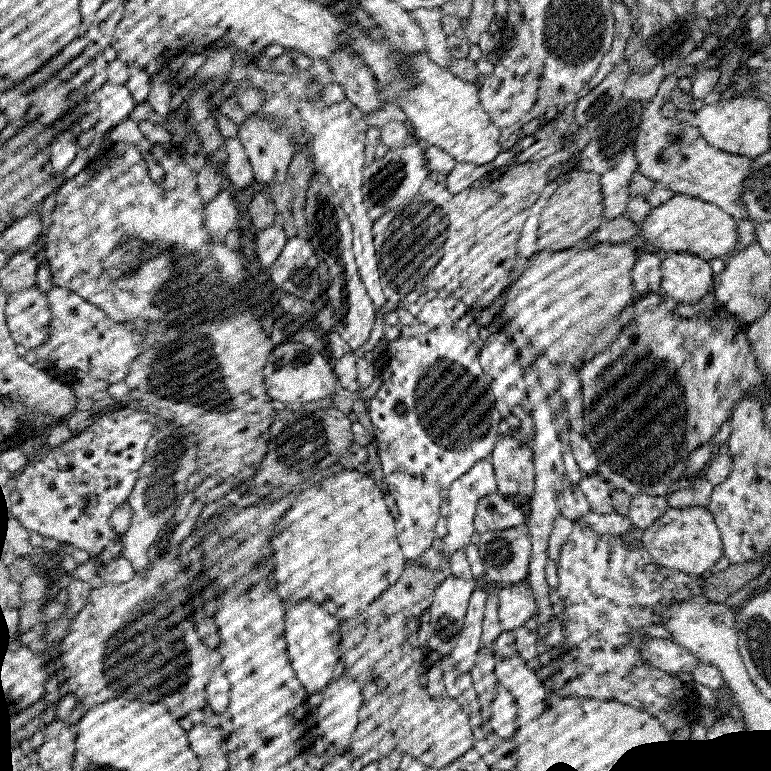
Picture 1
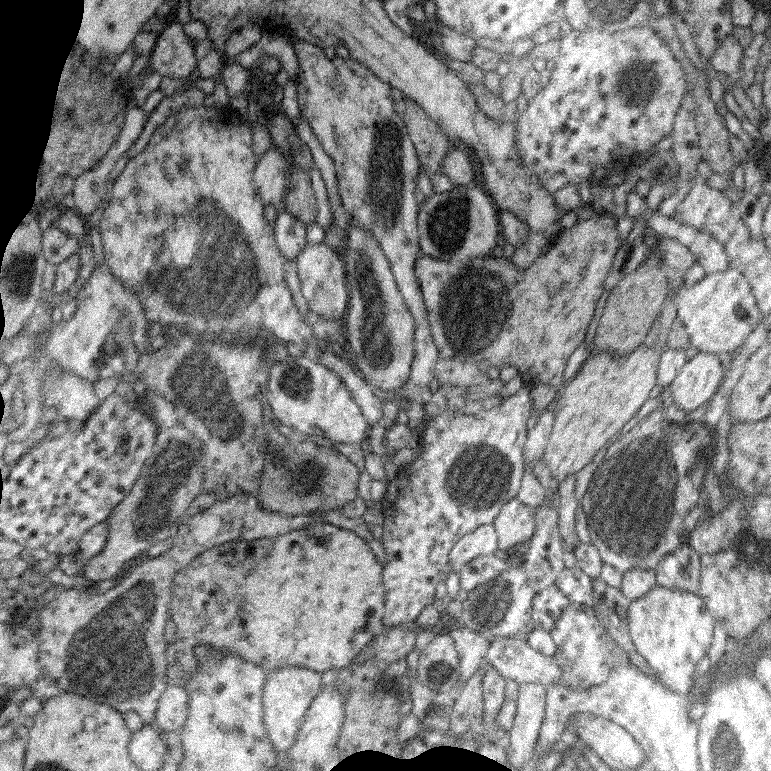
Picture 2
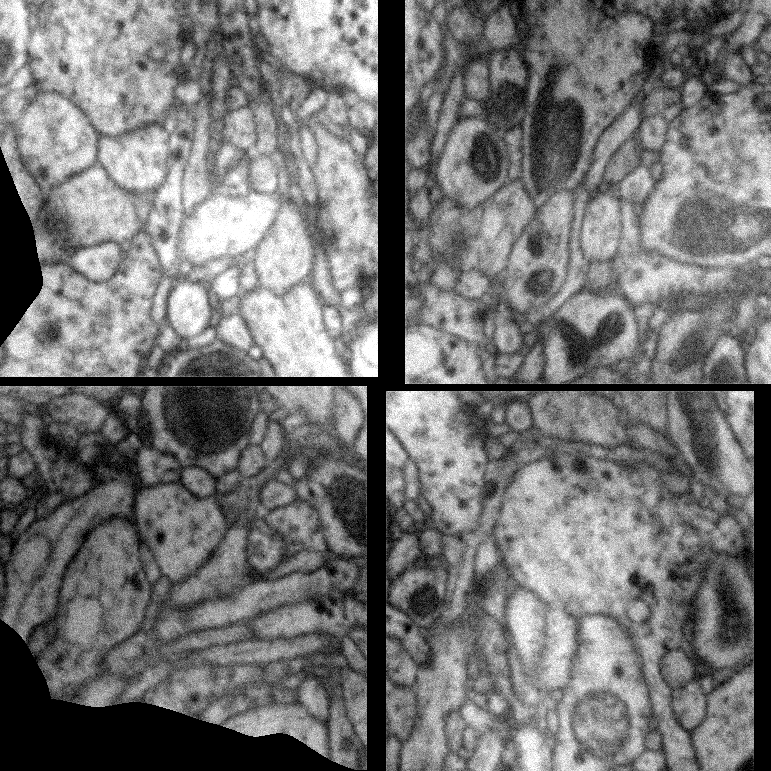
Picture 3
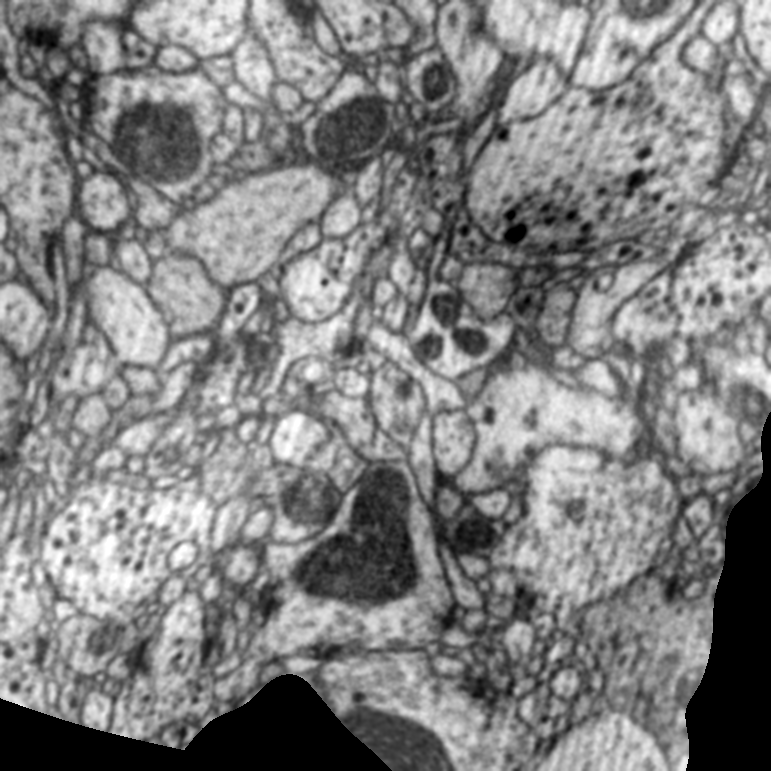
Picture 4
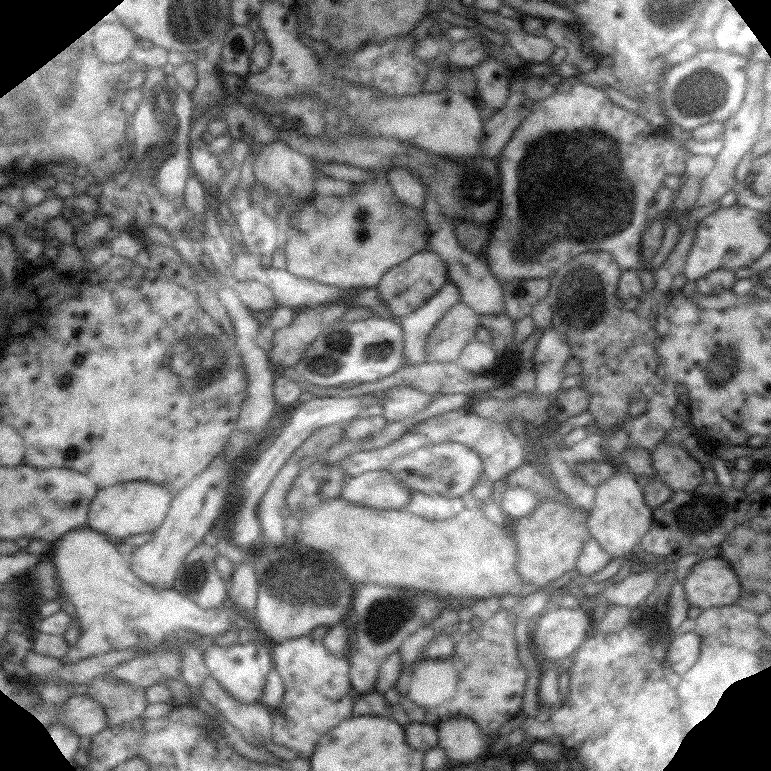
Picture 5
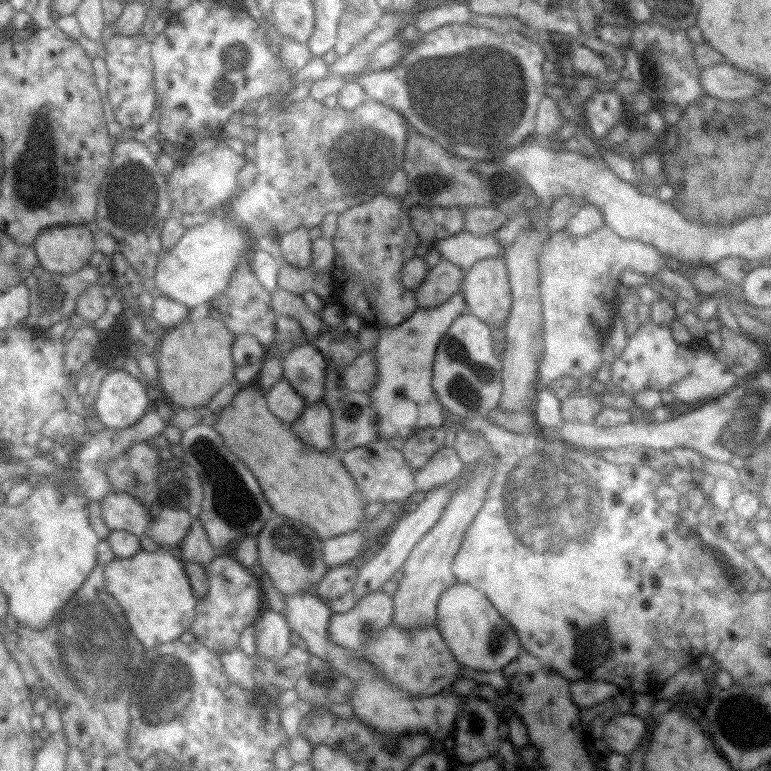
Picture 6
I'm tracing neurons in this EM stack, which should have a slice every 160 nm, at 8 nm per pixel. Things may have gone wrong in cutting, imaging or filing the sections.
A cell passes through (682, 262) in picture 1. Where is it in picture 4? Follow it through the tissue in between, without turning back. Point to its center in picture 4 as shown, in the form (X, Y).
(103, 201)

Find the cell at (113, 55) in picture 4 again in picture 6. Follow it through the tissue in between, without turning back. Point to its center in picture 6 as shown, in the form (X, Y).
(121, 513)

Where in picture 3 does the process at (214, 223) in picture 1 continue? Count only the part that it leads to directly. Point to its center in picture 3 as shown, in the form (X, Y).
(652, 132)

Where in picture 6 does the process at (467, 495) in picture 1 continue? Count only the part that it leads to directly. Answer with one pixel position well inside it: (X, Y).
(313, 428)

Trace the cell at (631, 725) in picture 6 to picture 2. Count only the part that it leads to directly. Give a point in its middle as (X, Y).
(149, 750)

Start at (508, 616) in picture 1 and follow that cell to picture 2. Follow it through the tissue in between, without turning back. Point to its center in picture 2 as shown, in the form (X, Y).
(515, 660)

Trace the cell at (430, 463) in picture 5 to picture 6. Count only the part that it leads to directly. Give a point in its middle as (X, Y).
(304, 368)

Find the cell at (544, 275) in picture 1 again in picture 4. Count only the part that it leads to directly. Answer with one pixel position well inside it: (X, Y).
(240, 238)

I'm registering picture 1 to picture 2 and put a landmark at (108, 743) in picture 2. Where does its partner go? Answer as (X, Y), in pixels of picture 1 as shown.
(163, 737)

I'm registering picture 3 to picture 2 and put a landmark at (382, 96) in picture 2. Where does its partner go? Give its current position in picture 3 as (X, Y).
(563, 53)

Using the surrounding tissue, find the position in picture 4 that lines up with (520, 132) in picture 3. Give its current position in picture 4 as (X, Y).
(344, 492)

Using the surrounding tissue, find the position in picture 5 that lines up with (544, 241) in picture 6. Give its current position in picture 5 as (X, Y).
(419, 218)

